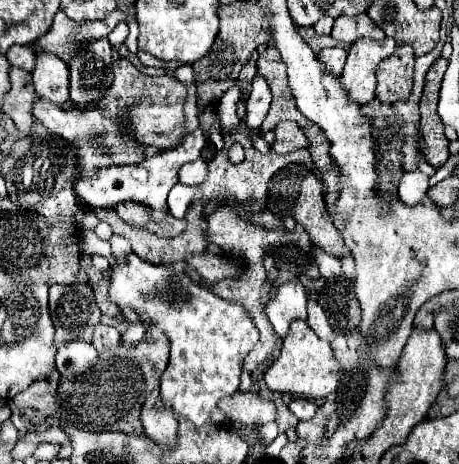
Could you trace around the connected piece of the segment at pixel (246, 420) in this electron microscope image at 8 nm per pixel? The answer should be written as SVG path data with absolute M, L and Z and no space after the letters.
M234 392L220 400L218 408L226 414L228 420L258 428L276 418L276 406L270 400L260 398L256 392Z

